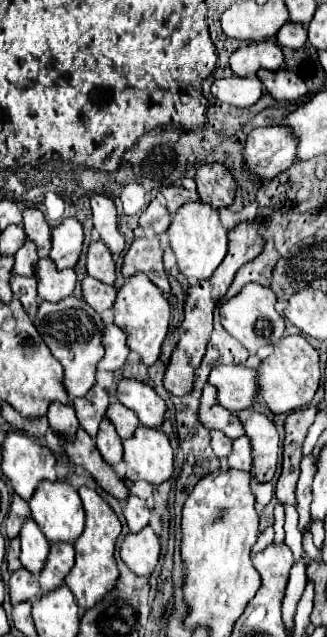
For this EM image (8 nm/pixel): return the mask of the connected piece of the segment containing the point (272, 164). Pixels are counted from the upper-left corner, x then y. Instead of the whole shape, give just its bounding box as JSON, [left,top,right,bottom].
[244,126,298,180]

